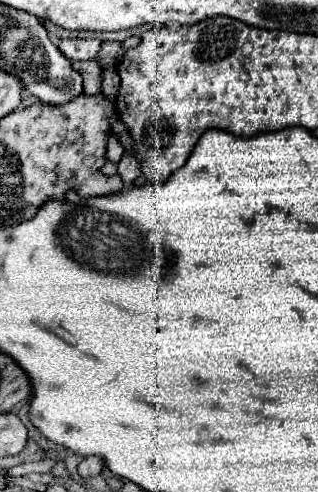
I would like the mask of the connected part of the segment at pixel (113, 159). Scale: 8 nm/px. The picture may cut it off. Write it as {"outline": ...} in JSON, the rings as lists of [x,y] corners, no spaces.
{"outline":[[[110,135],[110,141],[108,141],[108,153],[106,153],[106,161],[110,161],[110,163],[118,163],[118,161],[120,161],[120,157],[122,157],[122,153],[124,153],[122,145],[118,143],[118,139],[116,139],[114,135]]]}

